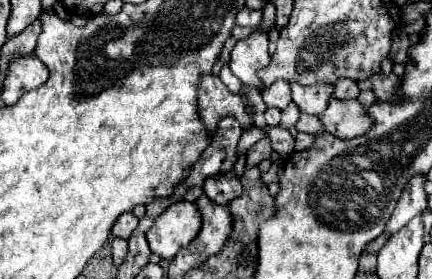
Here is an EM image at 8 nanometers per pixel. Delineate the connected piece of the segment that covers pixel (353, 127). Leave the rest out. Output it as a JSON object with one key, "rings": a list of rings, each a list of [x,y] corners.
{"rings":[[[331,98],[325,114],[319,116],[319,122],[323,124],[325,132],[331,132],[343,140],[361,136],[371,128],[371,120],[367,120],[365,108],[351,98],[347,100]]]}

